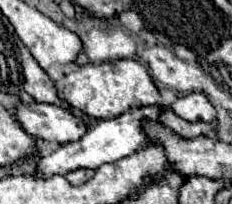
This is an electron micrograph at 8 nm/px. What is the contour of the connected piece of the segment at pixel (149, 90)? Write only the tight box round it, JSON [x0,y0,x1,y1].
[55,58,161,118]

